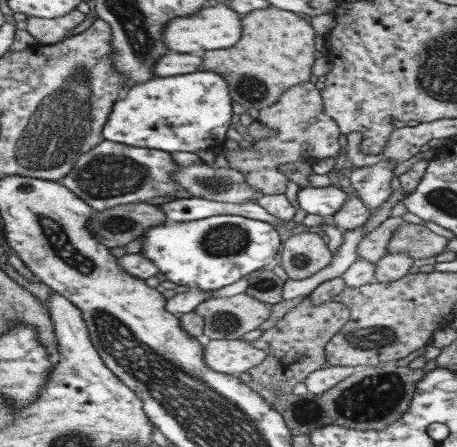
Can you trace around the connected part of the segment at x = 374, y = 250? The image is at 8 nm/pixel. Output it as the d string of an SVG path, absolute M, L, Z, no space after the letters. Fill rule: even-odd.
M401 216L386 218L361 238L356 249L356 257L375 264L387 253L388 241L391 234L394 234L393 230L400 228L400 225L404 223Z

